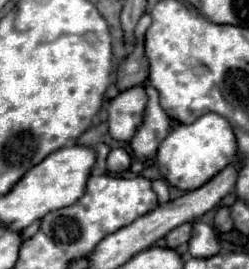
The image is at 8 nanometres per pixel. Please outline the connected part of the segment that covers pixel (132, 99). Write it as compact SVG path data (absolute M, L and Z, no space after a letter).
M143 86L129 88L121 92L117 98L109 102L109 134L113 140L129 142L139 128L139 122L143 120L143 110L147 104L147 94Z

